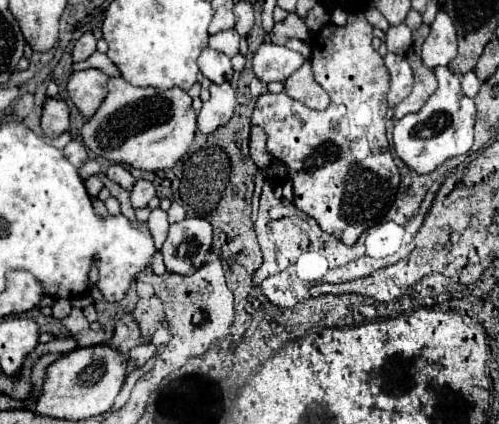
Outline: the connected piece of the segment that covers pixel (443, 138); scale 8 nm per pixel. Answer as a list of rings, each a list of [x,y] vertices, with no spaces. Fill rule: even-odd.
[[[447,67],[433,69],[439,81],[437,91],[427,99],[427,103],[411,115],[395,121],[393,127],[393,149],[397,157],[415,173],[427,175],[435,171],[443,161],[465,155],[473,145],[473,123],[475,123],[475,103],[461,91],[459,75],[451,73]]]

